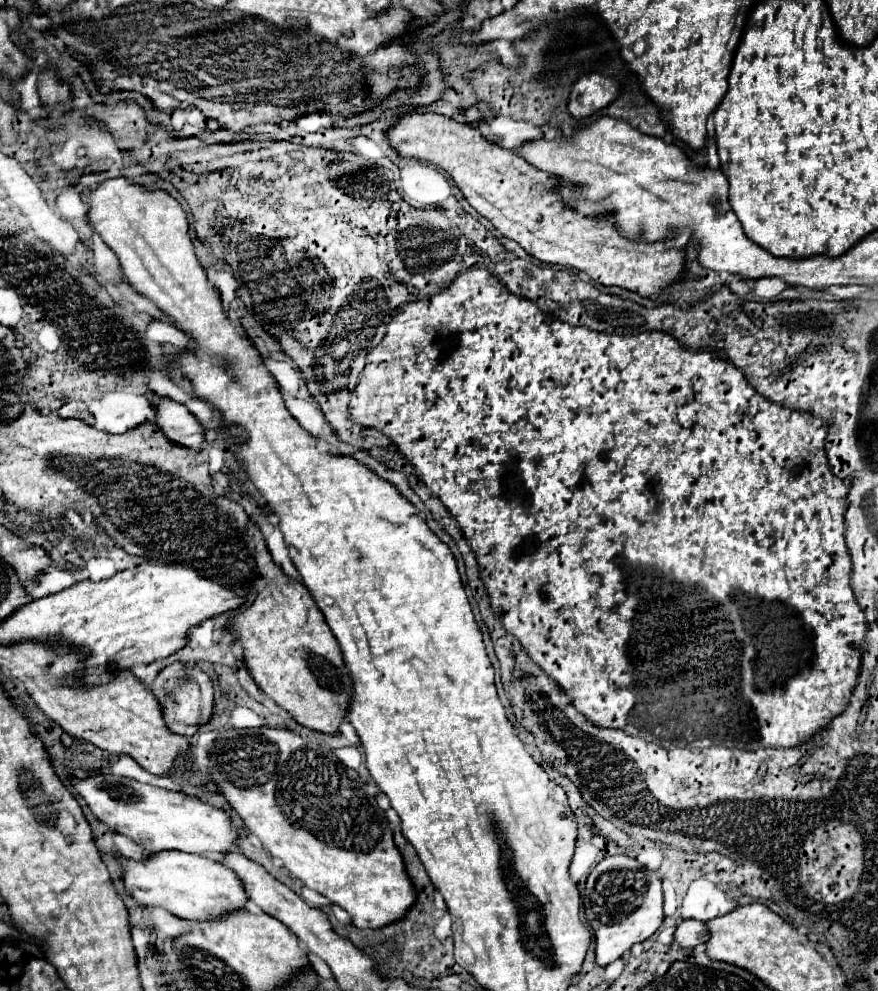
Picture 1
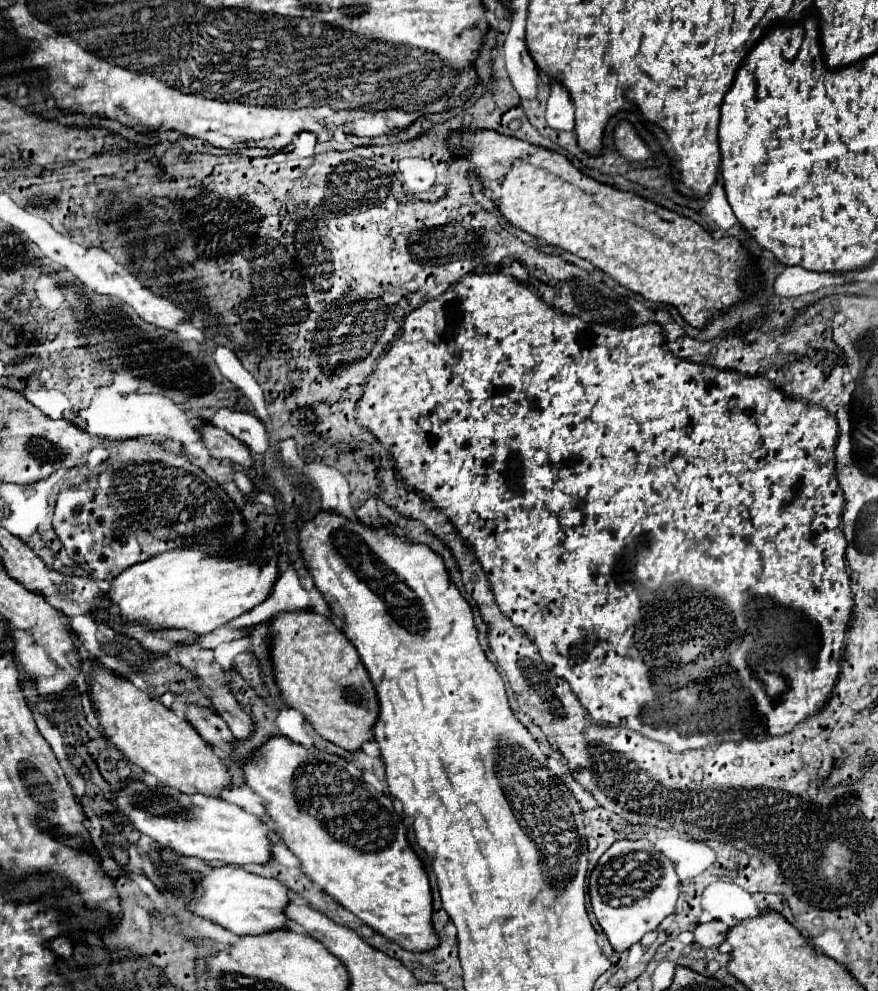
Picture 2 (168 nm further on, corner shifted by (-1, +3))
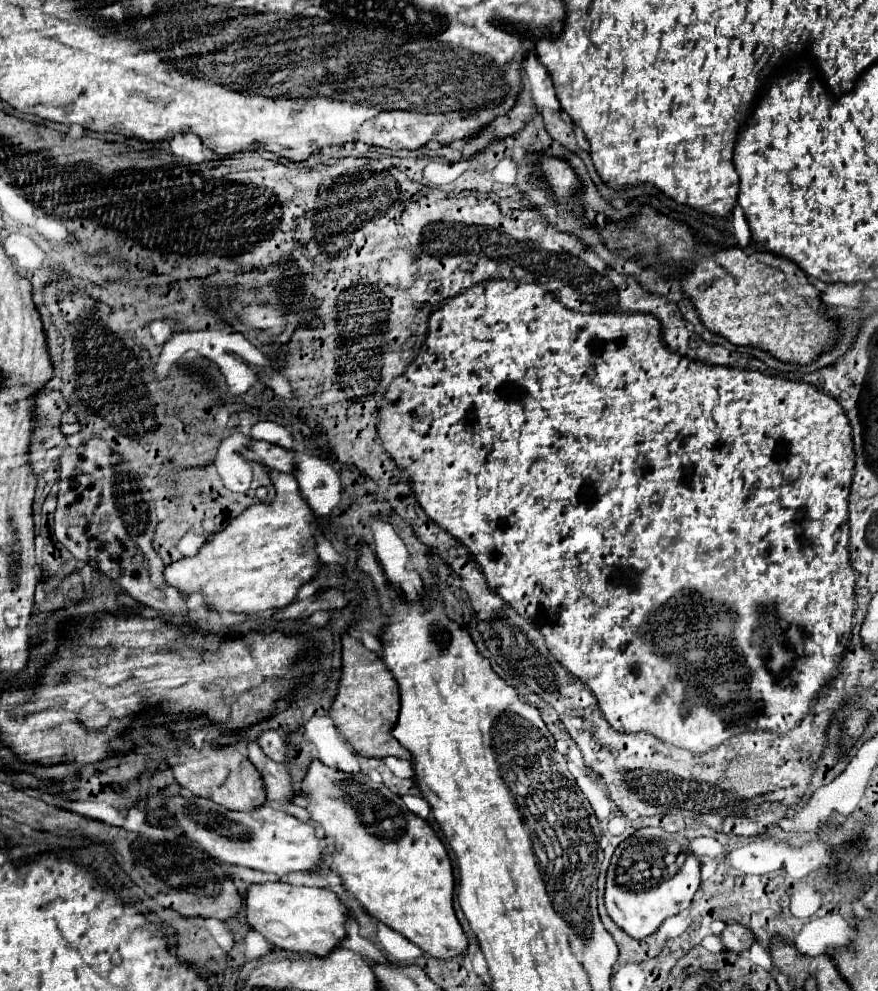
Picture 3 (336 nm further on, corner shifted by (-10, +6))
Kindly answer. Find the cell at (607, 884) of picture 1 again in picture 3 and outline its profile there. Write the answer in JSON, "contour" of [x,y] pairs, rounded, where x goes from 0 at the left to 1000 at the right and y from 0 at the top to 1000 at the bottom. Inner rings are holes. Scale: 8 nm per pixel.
{"contour":[[[732,835],[723,839],[719,845],[714,845],[710,851],[705,851],[696,865],[689,891],[689,915],[700,933],[705,933],[721,948],[732,948],[744,943],[760,925],[767,925],[785,915],[796,895],[796,889],[796,869],[785,859],[780,847],[769,847],[764,841],[751,835]]]}

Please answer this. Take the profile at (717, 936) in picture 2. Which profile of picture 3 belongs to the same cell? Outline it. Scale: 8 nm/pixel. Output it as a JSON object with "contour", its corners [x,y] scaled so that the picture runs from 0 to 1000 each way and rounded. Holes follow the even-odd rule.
{"contour":[[[835,931],[835,933],[828,933],[828,935],[823,937],[823,941],[819,943],[819,948],[821,948],[821,952],[823,952],[830,960],[842,962],[842,960],[855,956],[855,952],[858,952],[858,941],[855,941],[849,933]]]}

